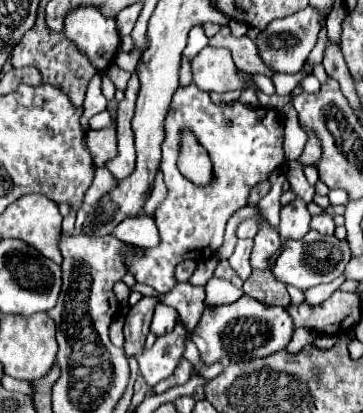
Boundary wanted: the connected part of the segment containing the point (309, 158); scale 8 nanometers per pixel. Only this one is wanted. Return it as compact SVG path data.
M306 129L308 133L308 141L306 141L306 147L304 147L304 153L300 155L300 163L302 165L312 165L314 161L318 161L318 155L320 155L320 147L318 147L318 141L314 139L314 135Z

